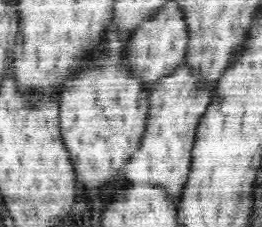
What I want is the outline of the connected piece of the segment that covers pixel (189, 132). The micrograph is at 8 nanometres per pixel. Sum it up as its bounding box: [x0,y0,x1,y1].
[126,64,210,202]

